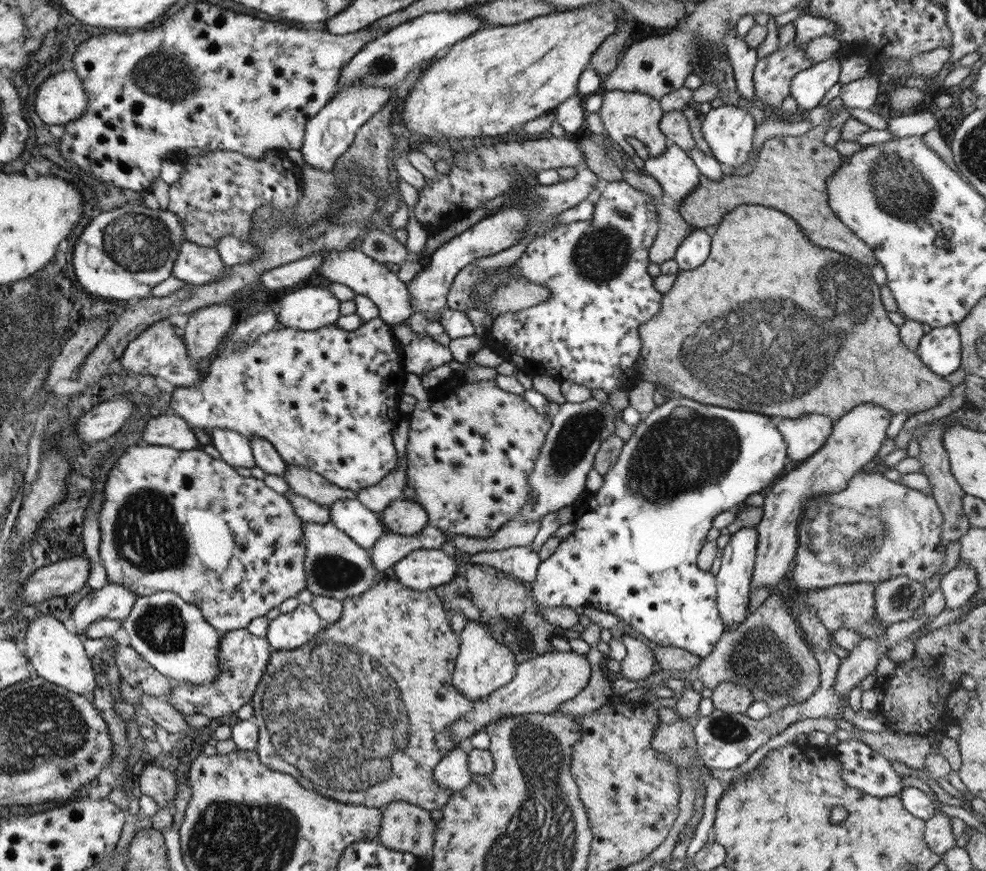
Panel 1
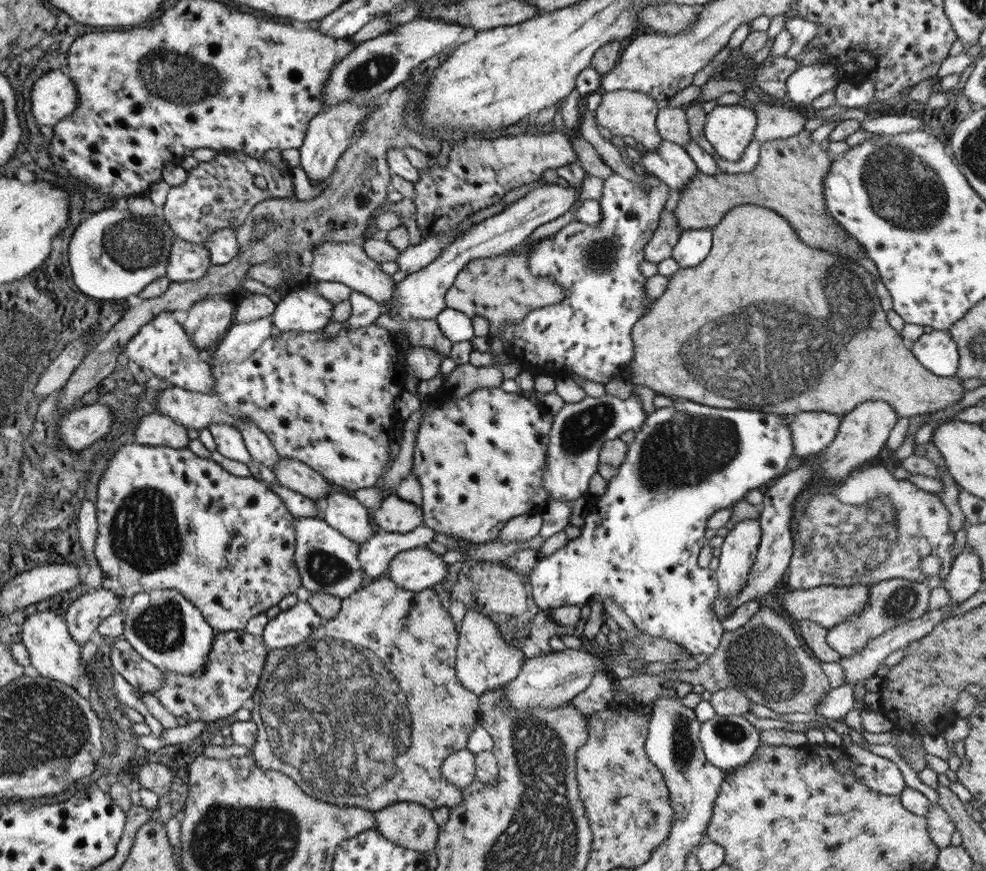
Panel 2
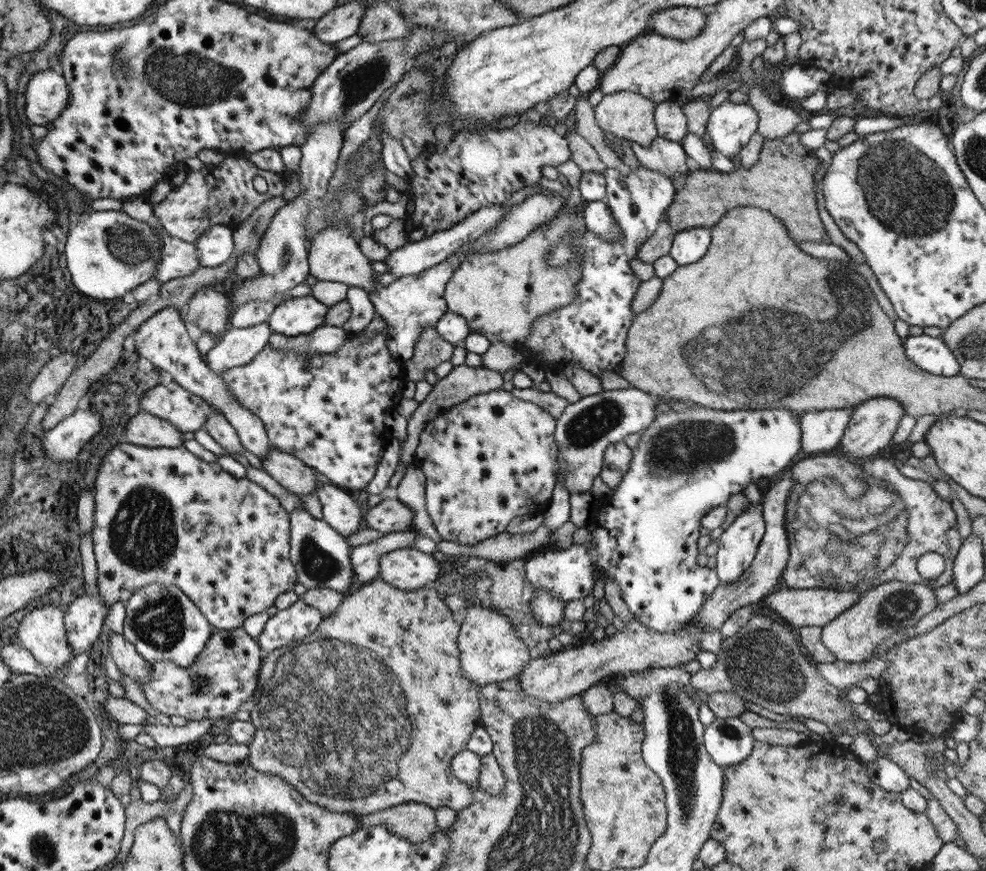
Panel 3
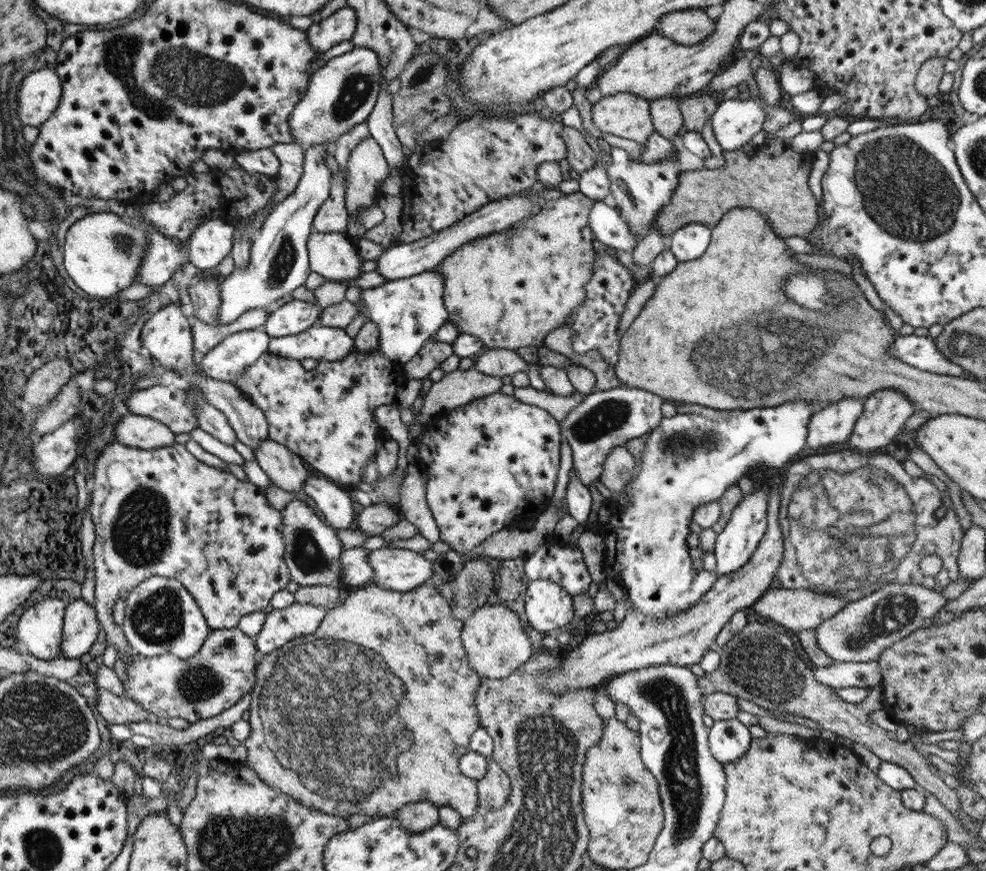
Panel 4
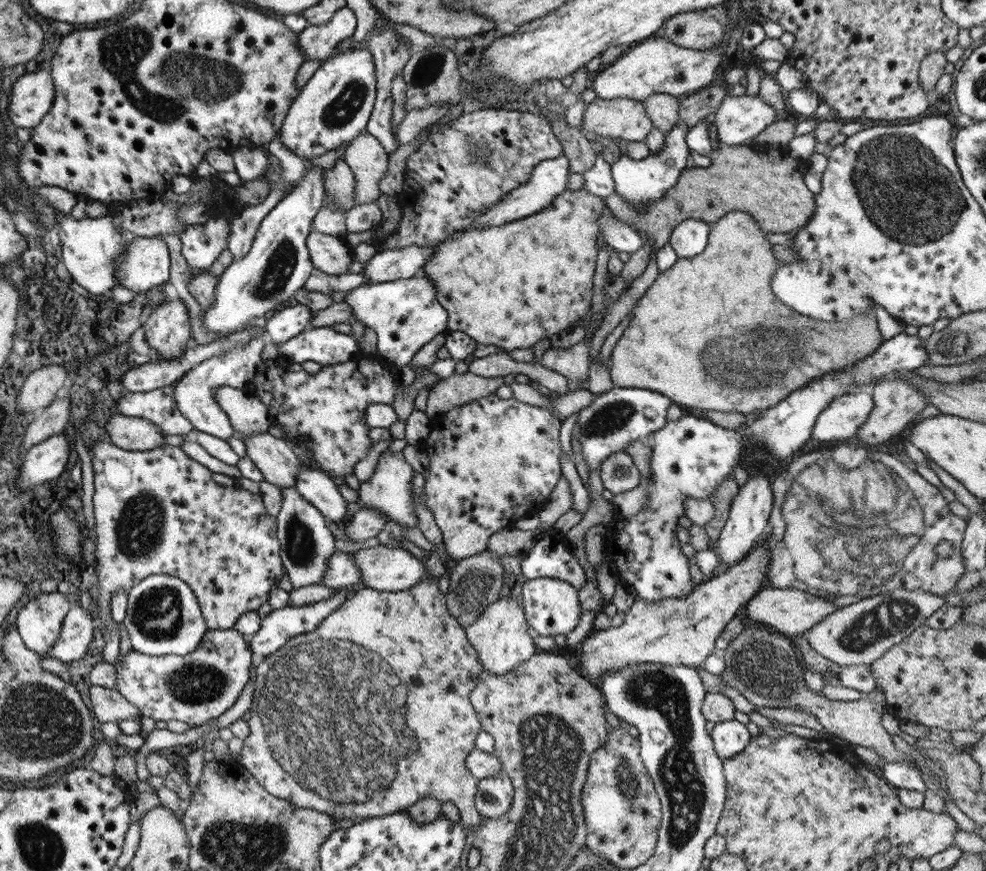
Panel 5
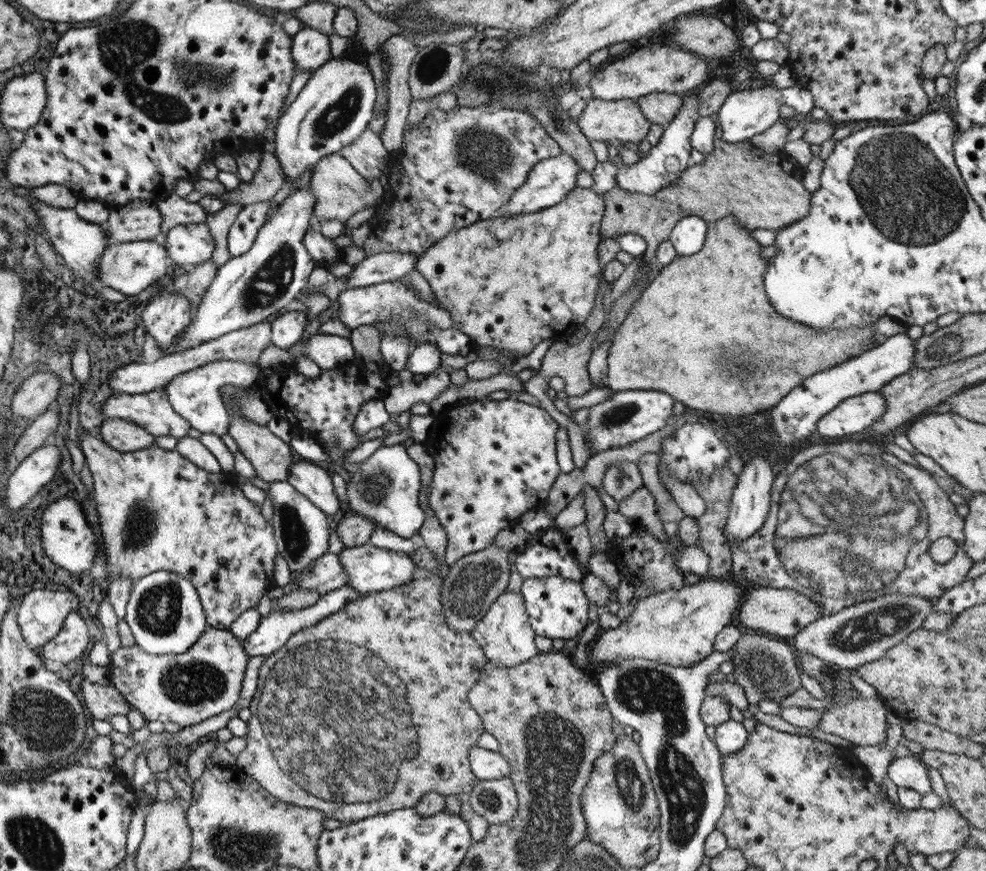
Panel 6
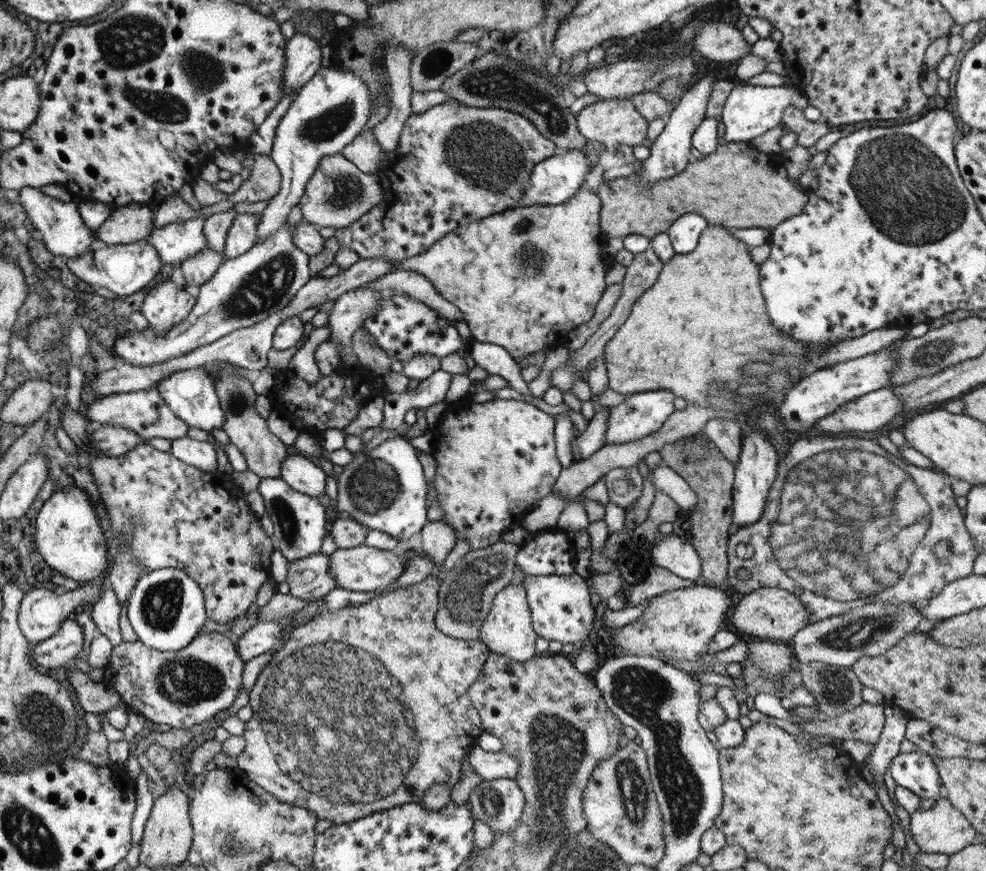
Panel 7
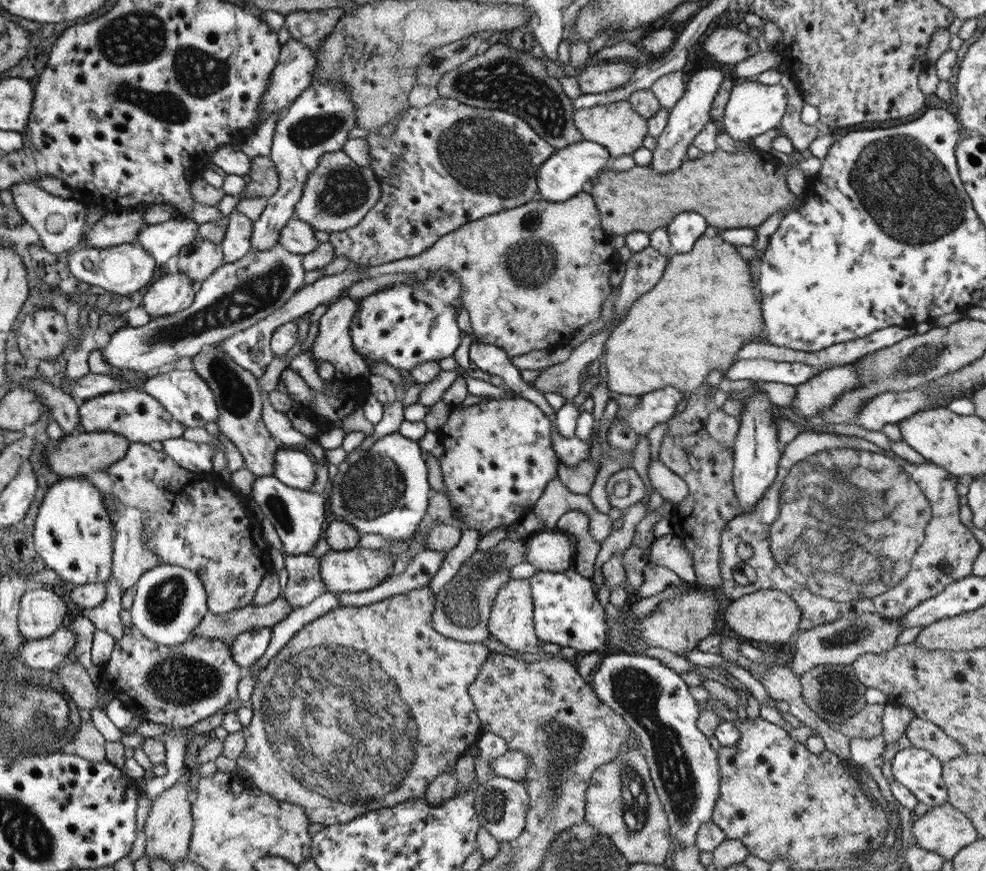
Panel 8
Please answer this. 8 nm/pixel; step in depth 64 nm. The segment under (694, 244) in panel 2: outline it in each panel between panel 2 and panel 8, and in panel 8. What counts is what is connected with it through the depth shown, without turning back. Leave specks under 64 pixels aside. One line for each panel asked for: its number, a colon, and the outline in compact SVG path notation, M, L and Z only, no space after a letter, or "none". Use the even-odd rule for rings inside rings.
3: M687 228L675 232L669 256L677 262L677 266L687 266L703 258L711 244L711 228Z
4: M685 224L669 236L667 248L677 258L677 262L689 262L699 258L711 240L711 228L705 224Z
5: M685 220L673 228L669 244L675 250L677 258L689 260L705 250L707 238L709 238L709 224L707 222Z
6: M689 216L681 218L673 226L667 240L673 244L677 256L693 256L695 252L701 250L705 242L705 232L707 232L707 222L697 216Z
7: M685 214L681 218L677 218L669 230L665 232L671 240L671 246L677 254L689 254L695 250L701 232L707 228L707 220L703 220L699 214Z
8: M683 212L671 220L667 226L669 242L671 242L671 252L673 254L687 254L693 244L703 236L707 228L707 220L703 220L695 212Z

